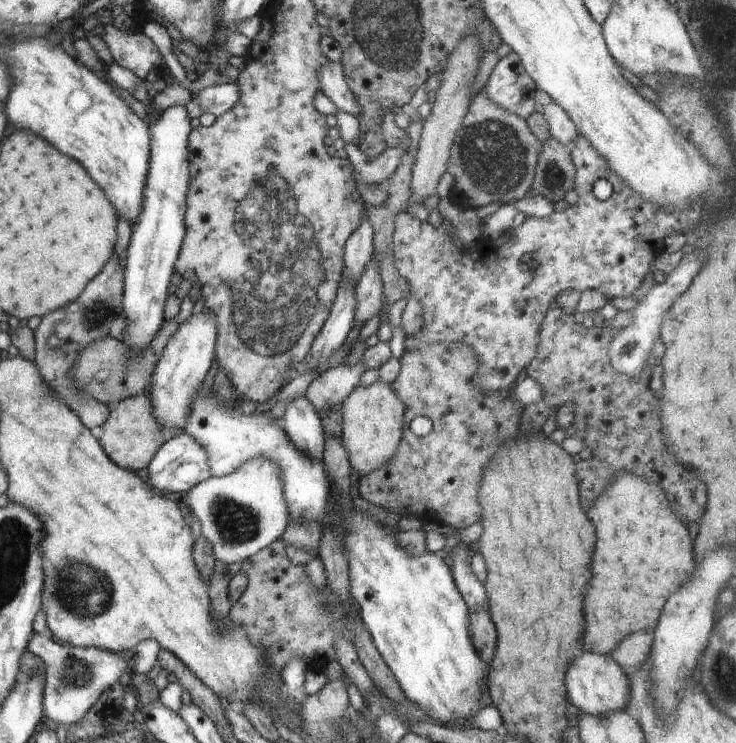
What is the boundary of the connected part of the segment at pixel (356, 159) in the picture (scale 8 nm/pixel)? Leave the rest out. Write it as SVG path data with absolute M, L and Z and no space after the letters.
M344 142L344 149L348 154L347 160L352 166L353 174L364 184L381 184L388 181L400 166L402 156L406 154L403 148L394 146L387 148L378 158L370 160L356 144Z

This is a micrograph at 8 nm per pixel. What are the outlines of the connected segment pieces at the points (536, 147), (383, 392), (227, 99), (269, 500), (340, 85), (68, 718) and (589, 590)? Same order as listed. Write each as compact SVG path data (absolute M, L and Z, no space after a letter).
M482 88L474 95L469 104L469 112L466 114L462 126L458 128L454 143L451 147L451 154L448 160L447 173L455 179L454 194L458 196L460 204L464 208L480 209L492 203L502 202L512 204L528 196L530 186L535 180L535 169L537 161L542 152L542 143L532 134L526 119L506 112L502 106L492 102Z
M377 381L368 388L358 386L342 405L342 444L346 448L351 468L358 475L370 474L390 462L402 440L405 407L390 384Z
M217 84L216 86L206 86L198 92L191 93L191 99L200 106L202 112L222 116L235 106L240 98L236 84Z
M266 456L245 463L230 475L209 477L189 491L186 502L188 510L198 517L201 536L212 546L215 560L227 567L244 562L270 544L282 540L282 534L290 523L282 470L266 460Z
M326 60L318 70L318 82L320 90L332 101L337 110L348 112L354 117L358 116L360 112L358 98L354 98L354 94L348 88L339 62Z
M34 633L30 638L29 651L38 656L46 666L44 688L44 716L57 724L74 724L98 701L100 694L115 683L127 681L126 669L133 652L110 652L106 648L82 648L64 646L49 636Z
M620 474L606 486L588 510L588 518L596 526L596 550L592 556L592 580L584 588L584 650L590 654L610 655L630 634L654 632L662 610L680 584L690 582L696 567L693 540L689 528L670 510L662 486L642 480L636 474Z

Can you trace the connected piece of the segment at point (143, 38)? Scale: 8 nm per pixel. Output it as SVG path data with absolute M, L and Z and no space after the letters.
M112 23L103 25L104 36L112 58L119 66L128 68L139 80L151 80L164 66L156 44L142 29L131 33L116 28Z

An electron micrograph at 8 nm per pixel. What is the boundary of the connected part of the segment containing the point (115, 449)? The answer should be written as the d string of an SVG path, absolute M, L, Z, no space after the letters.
M146 392L127 397L112 406L108 419L96 434L107 457L119 468L132 472L147 468L158 448L167 440L163 427L155 418L151 398Z

